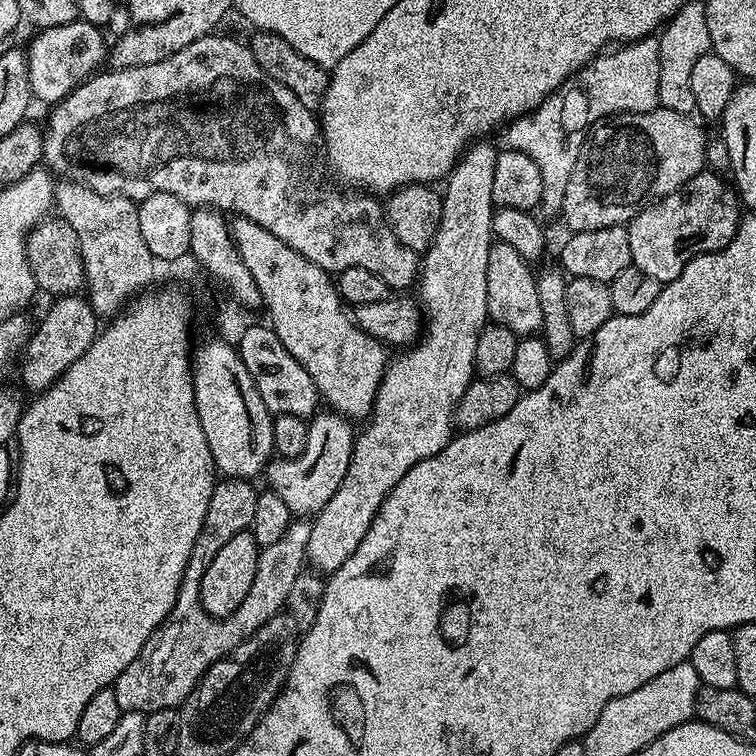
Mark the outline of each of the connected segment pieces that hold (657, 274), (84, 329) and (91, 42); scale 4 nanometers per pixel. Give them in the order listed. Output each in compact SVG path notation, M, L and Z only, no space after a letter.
M712 170L699 172L694 178L690 178L690 182L686 182L678 190L674 190L669 196L663 196L655 204L650 204L642 209L640 213L632 220L629 220L626 227L630 234L630 254L632 255L632 267L650 274L650 278L658 278L658 282L663 286L669 284L674 278L678 278L678 274L682 274L682 270L694 258L698 258L702 254L710 254L711 252L721 252L724 247L736 236L736 231L742 219L742 201L733 185L727 179L723 180L723 175L717 174Z
M80 294L53 299L48 312L33 329L22 356L22 380L32 394L48 389L89 349L100 332L100 320L91 301Z
M79 18L62 26L39 29L35 35L32 45L26 48L28 77L33 97L47 106L55 106L59 100L65 100L101 67L100 59L106 56L105 33L97 25Z

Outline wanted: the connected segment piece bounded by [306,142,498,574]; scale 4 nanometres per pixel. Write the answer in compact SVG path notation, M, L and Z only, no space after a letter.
M492 142L471 145L446 177L445 188L442 188L440 228L428 251L423 253L418 268L418 300L426 317L422 335L405 351L408 352L405 356L397 360L395 357L385 368L376 391L376 401L372 404L372 414L363 425L364 433L355 437L350 466L342 478L342 486L334 490L334 498L330 498L330 502L326 502L326 506L322 506L322 510L311 521L310 542L306 545L307 563L321 574L336 572L338 566L342 566L342 562L346 562L346 558L350 558L350 554L362 546L362 538L366 538L366 530L370 530L382 502L388 492L398 486L406 470L441 452L454 435L456 407L462 394L466 394L466 386L470 386L477 375L478 338L490 320L486 302L486 266L490 262L490 250L494 243L492 199L498 148L488 143Z

